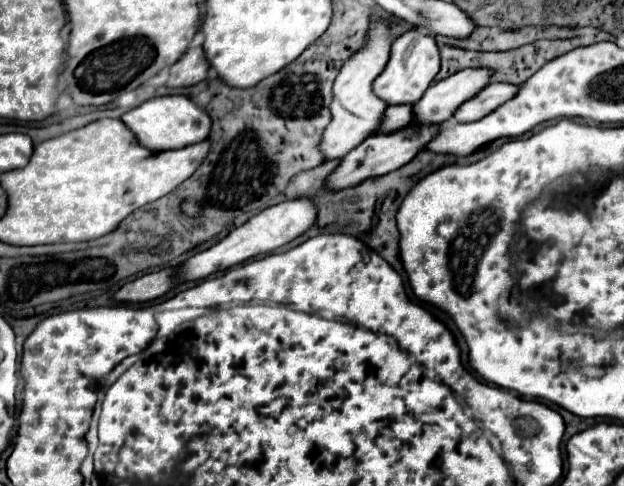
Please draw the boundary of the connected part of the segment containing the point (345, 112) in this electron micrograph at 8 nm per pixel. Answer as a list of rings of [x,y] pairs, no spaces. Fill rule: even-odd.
[[[374,20],[370,28],[372,30],[368,34],[368,40],[366,40],[364,48],[360,52],[356,52],[342,66],[340,74],[334,80],[334,88],[332,88],[334,98],[332,98],[332,104],[330,104],[332,122],[326,126],[326,130],[322,134],[322,140],[320,140],[320,152],[324,154],[326,160],[342,158],[352,148],[356,148],[362,140],[366,140],[376,130],[376,126],[380,122],[380,116],[386,110],[386,104],[372,94],[372,80],[384,70],[384,66],[388,62],[392,36],[390,36],[390,28],[382,20]]]

